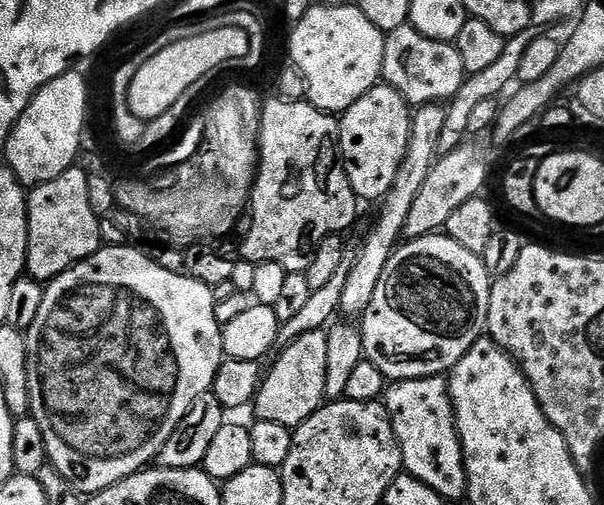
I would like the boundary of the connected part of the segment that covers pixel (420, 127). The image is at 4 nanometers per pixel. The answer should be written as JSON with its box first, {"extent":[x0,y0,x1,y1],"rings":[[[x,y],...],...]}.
{"extent":[341,104,446,312],"rings":[[[424,104],[413,109],[410,118],[410,137],[408,138],[408,150],[404,162],[400,162],[400,170],[396,174],[396,182],[388,190],[388,194],[381,201],[382,209],[378,212],[378,221],[370,228],[358,257],[353,257],[348,282],[344,282],[344,294],[342,295],[341,311],[365,312],[368,302],[372,300],[372,294],[376,292],[376,282],[380,282],[380,274],[384,274],[384,266],[388,266],[388,258],[398,247],[406,231],[408,222],[408,210],[412,210],[412,202],[416,202],[416,196],[420,194],[420,188],[424,186],[424,180],[432,170],[435,160],[440,153],[440,133],[444,131],[444,118],[446,108],[442,104]]]}

